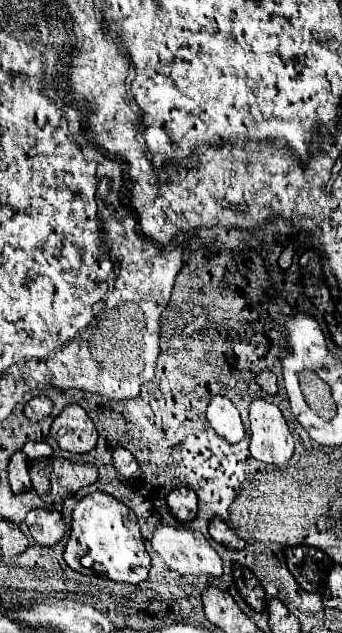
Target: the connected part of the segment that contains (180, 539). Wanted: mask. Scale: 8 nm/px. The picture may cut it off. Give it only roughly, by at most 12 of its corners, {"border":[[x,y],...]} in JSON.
{"border":[[161,524],[151,544],[179,574],[223,574],[197,530]]}

